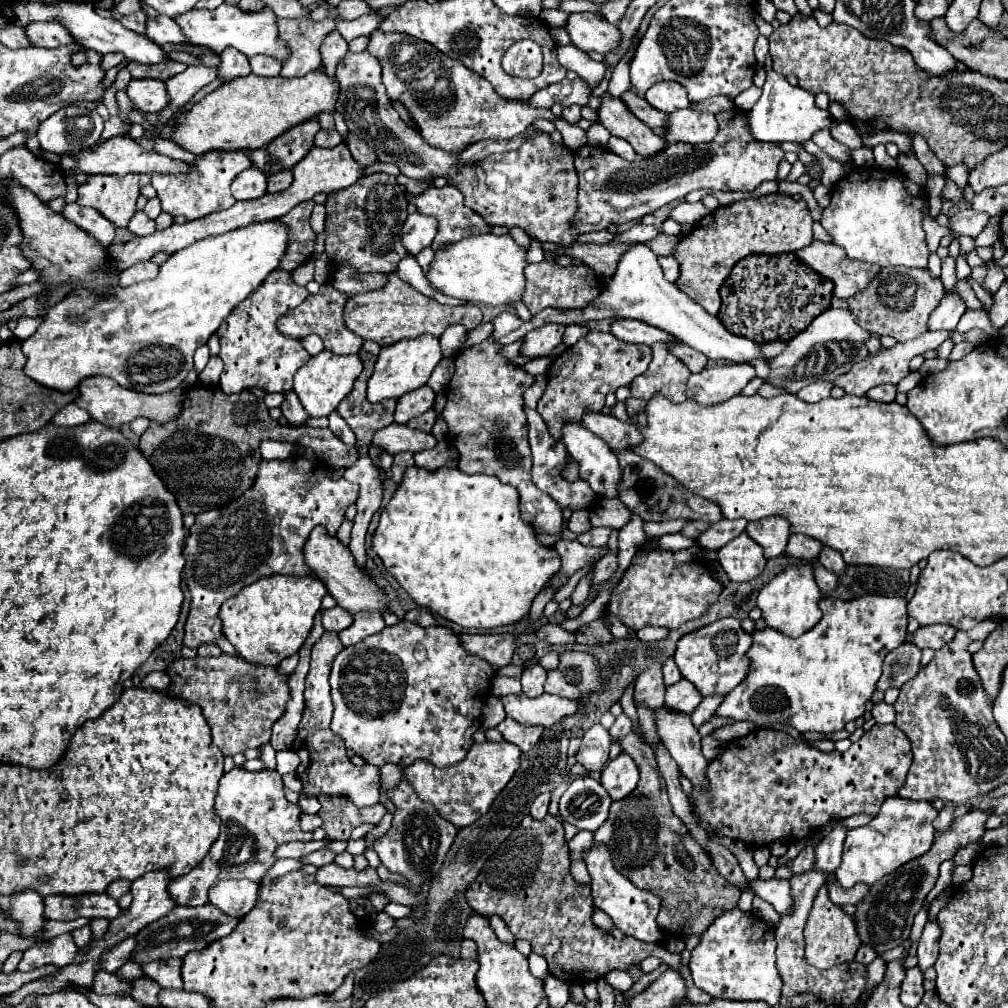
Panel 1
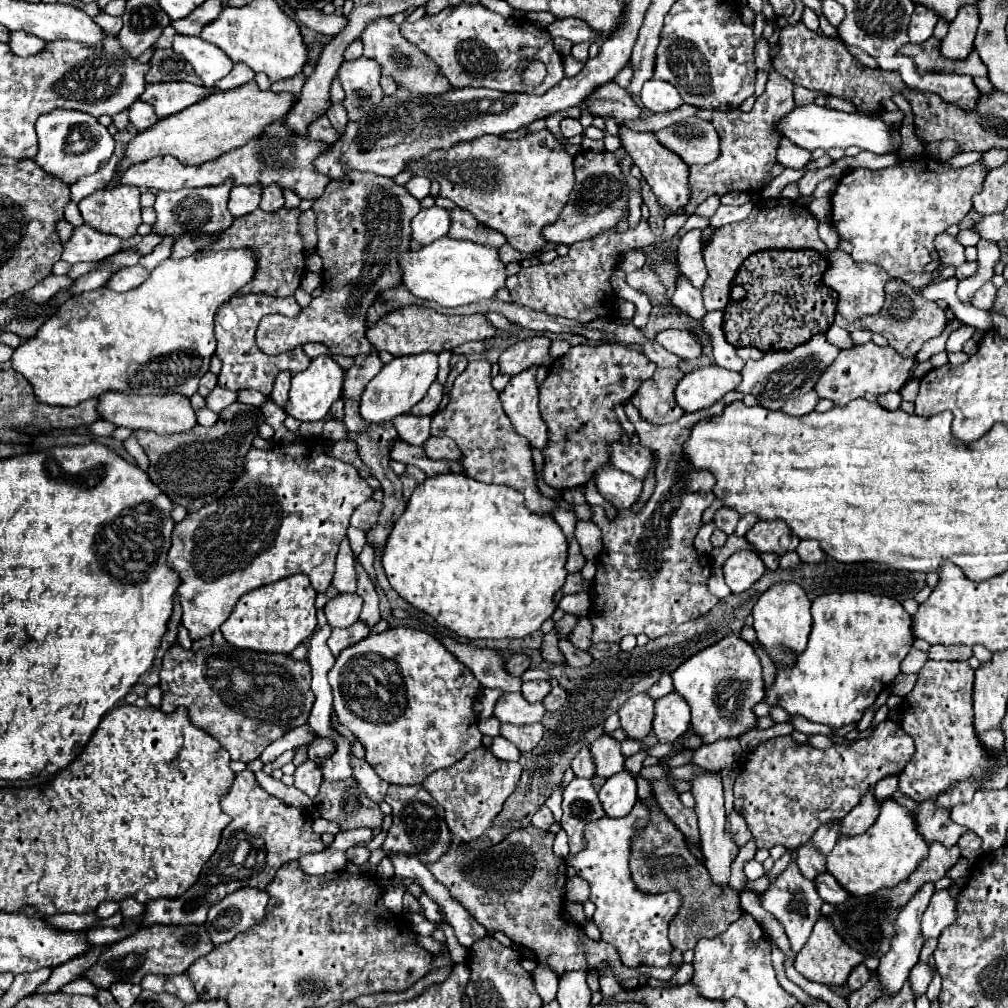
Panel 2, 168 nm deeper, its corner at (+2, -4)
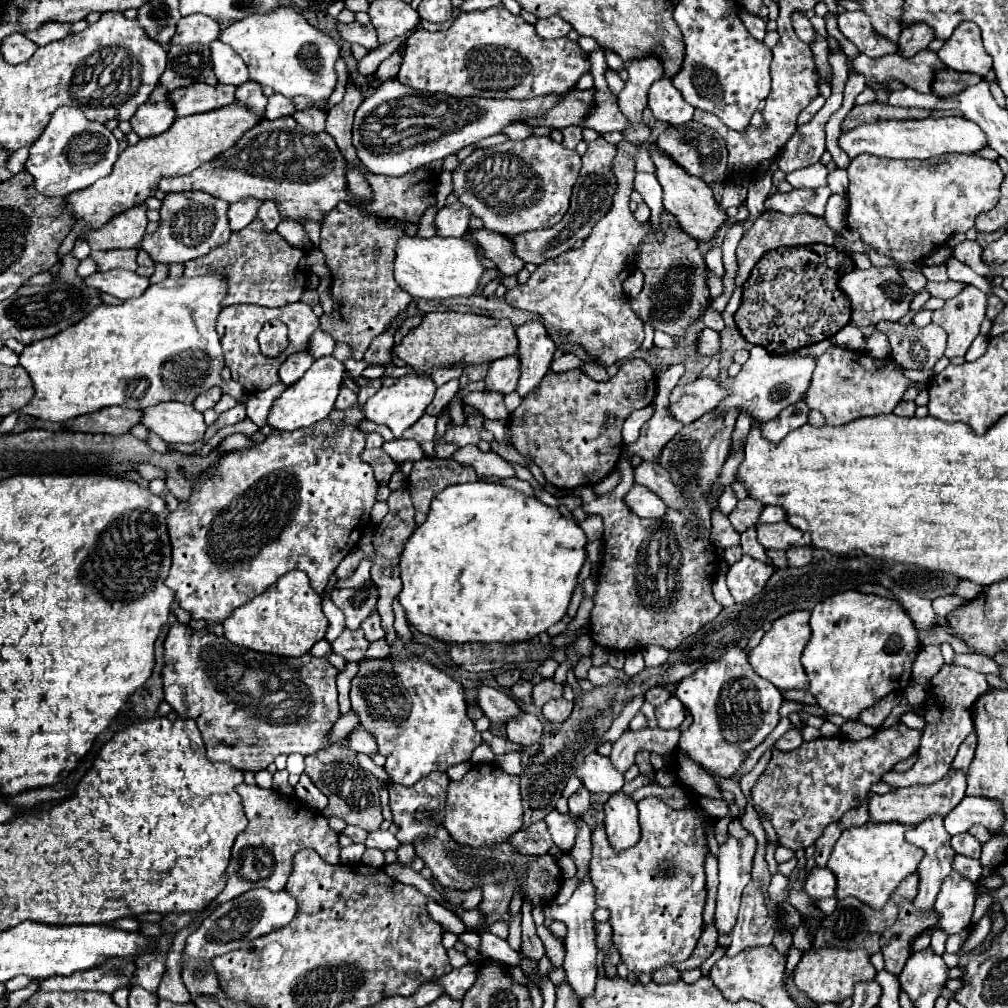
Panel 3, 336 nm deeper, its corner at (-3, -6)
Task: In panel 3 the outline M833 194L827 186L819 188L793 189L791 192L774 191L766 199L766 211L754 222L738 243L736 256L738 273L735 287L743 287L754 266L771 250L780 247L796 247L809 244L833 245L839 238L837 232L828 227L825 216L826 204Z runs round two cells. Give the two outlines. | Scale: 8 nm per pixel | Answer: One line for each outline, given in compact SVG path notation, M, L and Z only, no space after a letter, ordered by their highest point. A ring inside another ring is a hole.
M827 186L819 188L793 189L791 192L774 191L766 199L766 211L780 212L794 216L795 214L812 214L825 216L826 204L833 194Z
M764 212L748 229L748 232L743 234L738 243L736 250L738 273L735 279L735 287L743 287L750 277L754 266L771 250L776 250L776 248L780 247L796 247L816 243L833 245L837 238L839 238L837 232L833 232L828 227L824 217L812 216L812 214L789 216L780 212Z

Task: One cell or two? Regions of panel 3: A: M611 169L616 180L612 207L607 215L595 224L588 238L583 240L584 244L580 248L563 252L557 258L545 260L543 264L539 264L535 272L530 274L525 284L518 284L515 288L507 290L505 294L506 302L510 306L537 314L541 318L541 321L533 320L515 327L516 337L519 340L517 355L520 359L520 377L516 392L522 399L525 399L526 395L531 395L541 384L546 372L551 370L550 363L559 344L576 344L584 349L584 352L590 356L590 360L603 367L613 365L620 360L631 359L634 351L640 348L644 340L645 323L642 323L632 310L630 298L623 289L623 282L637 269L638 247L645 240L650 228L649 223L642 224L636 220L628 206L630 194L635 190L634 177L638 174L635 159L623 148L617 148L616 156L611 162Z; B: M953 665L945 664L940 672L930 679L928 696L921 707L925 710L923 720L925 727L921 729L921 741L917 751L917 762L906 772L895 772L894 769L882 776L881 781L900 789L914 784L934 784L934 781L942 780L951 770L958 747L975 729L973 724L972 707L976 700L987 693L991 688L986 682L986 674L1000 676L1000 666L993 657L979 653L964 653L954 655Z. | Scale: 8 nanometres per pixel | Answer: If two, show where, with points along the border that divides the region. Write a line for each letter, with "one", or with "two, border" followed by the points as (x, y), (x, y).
A: two, border (542, 321), (547, 335), (556, 346)
B: two, border (953, 665), (961, 665), (985, 674)

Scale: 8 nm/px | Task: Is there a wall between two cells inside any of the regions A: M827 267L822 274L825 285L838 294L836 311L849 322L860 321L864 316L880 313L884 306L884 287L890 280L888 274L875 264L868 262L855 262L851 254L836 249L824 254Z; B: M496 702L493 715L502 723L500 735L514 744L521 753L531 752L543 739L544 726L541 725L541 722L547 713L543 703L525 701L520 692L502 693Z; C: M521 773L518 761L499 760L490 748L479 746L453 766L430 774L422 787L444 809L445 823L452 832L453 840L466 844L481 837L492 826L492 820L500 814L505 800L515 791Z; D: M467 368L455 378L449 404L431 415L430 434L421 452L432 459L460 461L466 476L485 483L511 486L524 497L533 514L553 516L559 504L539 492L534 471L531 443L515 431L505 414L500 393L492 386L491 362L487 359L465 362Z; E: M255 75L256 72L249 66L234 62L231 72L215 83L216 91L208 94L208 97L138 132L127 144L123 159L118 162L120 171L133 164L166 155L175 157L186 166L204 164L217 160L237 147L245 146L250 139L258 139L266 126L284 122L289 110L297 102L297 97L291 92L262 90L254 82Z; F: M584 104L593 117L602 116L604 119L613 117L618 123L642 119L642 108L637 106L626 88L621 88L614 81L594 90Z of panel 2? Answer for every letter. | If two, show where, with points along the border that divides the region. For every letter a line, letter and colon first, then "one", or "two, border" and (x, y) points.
A: one
B: two, border (502, 723), (508, 722), (517, 725), (532, 724), (534, 722), (540, 723)
C: one
D: two, border (431, 436), (450, 437), (460, 451), (460, 460)
E: two, border (253, 80), (250, 79), (240, 85), (216, 91)
F: one

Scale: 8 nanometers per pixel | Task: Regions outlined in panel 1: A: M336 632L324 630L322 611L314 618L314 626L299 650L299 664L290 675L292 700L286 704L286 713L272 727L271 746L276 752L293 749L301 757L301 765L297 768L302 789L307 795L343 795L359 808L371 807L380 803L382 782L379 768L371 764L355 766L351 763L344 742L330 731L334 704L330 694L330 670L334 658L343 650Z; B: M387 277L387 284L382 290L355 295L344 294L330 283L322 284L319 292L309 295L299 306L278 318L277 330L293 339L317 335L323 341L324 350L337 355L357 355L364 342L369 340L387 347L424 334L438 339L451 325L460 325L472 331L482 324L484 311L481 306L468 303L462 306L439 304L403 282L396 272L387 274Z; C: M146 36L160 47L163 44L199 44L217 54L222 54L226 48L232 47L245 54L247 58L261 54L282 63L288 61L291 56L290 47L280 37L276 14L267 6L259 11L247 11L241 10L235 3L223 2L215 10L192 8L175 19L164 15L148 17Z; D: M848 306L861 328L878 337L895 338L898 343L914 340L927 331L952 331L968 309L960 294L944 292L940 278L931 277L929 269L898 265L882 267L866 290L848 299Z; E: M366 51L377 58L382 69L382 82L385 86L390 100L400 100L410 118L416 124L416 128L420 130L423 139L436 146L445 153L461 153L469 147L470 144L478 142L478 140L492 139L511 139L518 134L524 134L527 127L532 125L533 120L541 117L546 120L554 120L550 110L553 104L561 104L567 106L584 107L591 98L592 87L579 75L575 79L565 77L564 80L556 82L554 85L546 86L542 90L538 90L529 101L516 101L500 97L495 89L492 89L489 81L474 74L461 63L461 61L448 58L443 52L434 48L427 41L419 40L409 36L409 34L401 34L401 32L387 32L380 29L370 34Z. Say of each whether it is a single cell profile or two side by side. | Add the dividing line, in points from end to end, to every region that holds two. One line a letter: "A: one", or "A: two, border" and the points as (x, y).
A: two, border (326, 631), (310, 647), (309, 669), (303, 682), (304, 708), (292, 748)
B: two, border (350, 295), (343, 308), (344, 324), (365, 340)
C: two, border (173, 19), (181, 31), (192, 43)
D: two, border (945, 293), (937, 307), (928, 317), (927, 327), (929, 330)
E: two, border (528, 101), (535, 108), (549, 109)

